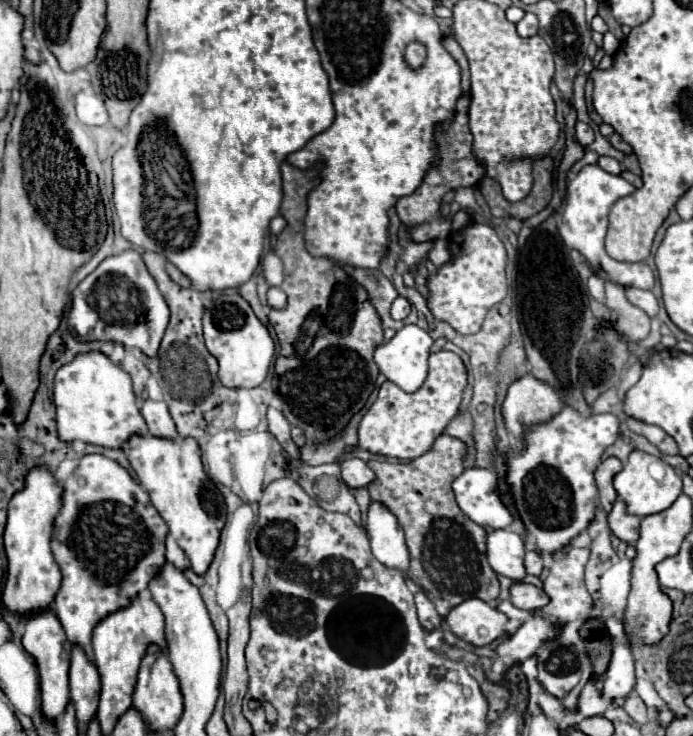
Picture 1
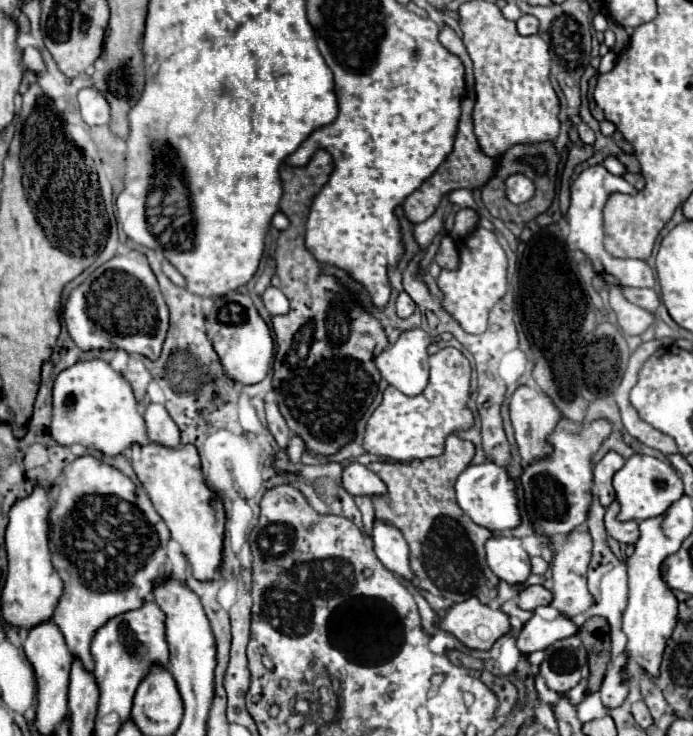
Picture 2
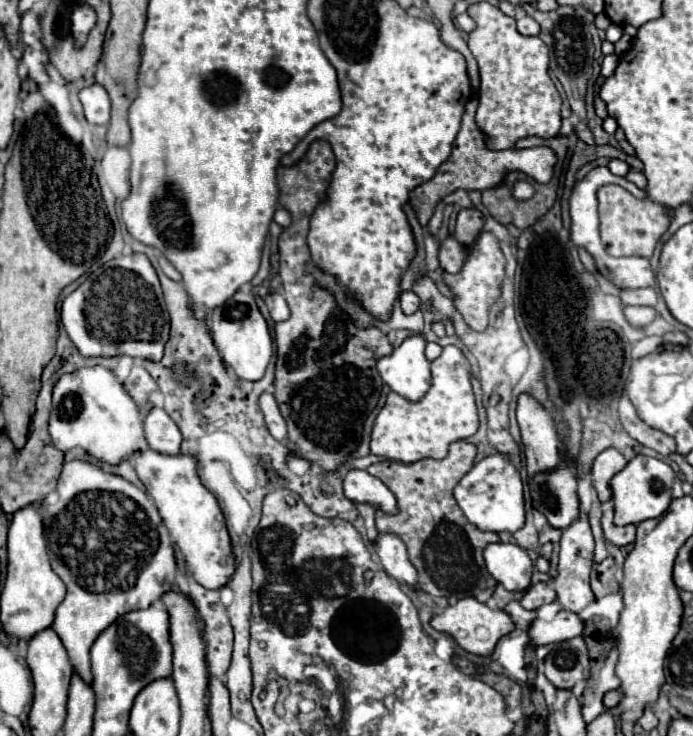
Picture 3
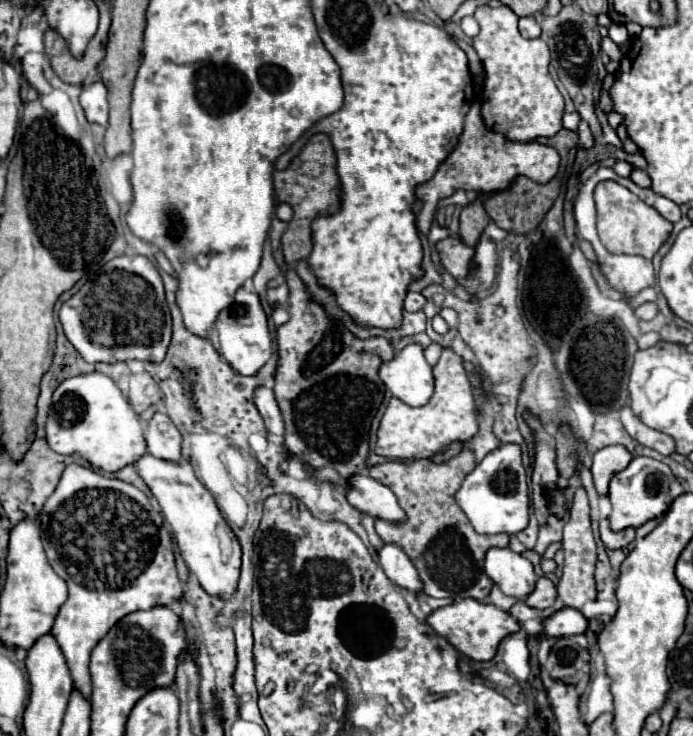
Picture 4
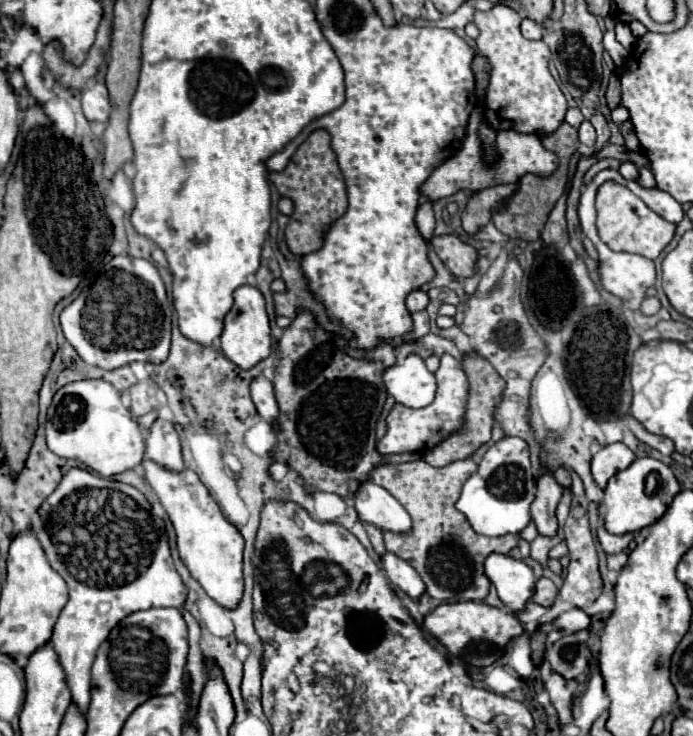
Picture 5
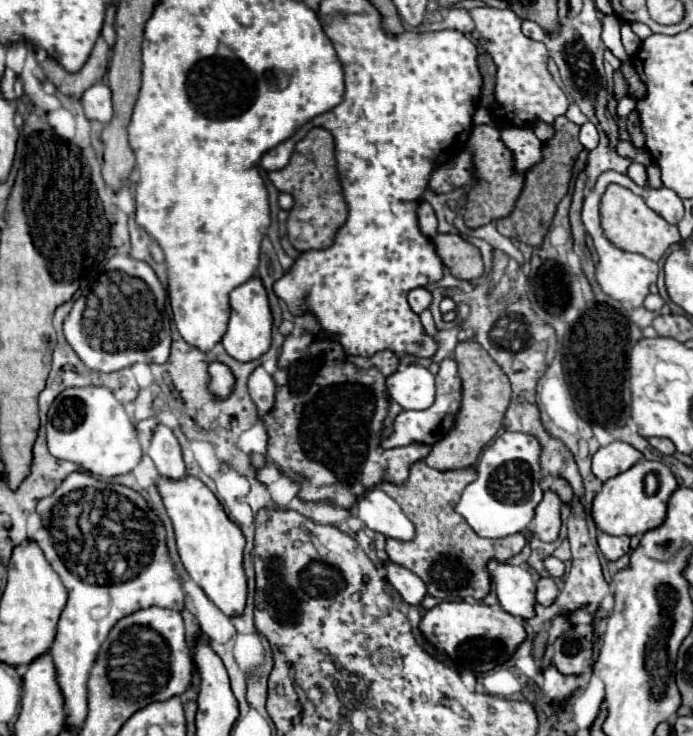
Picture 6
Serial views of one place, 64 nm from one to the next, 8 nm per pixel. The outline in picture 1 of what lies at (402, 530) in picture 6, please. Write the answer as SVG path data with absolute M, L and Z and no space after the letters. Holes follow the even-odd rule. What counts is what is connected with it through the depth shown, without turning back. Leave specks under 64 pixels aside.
M348 458L340 464L342 468L342 480L348 488L368 488L374 480L376 480L376 474L368 468L368 464L364 460L358 460L358 458Z

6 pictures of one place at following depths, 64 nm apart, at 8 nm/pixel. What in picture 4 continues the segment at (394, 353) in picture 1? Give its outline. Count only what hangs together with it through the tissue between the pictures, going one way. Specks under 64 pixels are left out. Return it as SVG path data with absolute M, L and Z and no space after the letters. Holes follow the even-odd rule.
M418 344L406 346L398 356L394 356L394 360L390 362L382 362L380 366L380 378L386 384L386 388L400 398L404 404L408 406L424 406L432 394L434 394L434 376L432 376L432 368L426 364L424 360L424 350Z

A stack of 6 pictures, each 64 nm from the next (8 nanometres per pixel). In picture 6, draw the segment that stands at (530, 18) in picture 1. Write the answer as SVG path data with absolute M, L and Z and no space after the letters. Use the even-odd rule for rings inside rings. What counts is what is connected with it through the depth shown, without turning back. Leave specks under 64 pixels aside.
M524 20L524 24L522 24L522 32L524 32L528 38L532 38L532 40L540 40L540 42L546 40L546 32L544 32L544 28L542 28L540 24L532 22L532 20Z

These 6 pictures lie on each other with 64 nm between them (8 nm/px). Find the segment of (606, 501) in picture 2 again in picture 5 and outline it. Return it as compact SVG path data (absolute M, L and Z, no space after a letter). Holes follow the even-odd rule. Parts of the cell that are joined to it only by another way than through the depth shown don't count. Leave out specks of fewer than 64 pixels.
M622 442L602 446L592 458L592 476L600 488L620 470L626 470L636 460L636 454Z

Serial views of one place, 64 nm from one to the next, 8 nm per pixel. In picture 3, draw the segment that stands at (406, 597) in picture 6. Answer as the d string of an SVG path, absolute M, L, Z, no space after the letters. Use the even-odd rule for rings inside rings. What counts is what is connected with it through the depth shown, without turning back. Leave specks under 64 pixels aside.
M380 534L376 540L376 554L388 576L410 588L416 586L418 574L412 562L408 560L406 546L404 542L400 542L400 538L396 538L394 534Z

